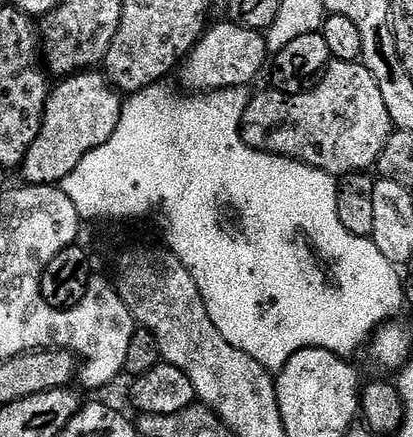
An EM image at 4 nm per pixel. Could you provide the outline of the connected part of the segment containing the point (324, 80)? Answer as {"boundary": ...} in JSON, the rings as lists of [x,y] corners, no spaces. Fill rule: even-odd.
{"boundary":[[[330,60],[313,86],[297,94],[283,94],[272,87],[266,93],[254,92],[243,111],[241,138],[253,149],[294,157],[325,173],[372,170],[394,128],[371,71],[361,61]]]}

